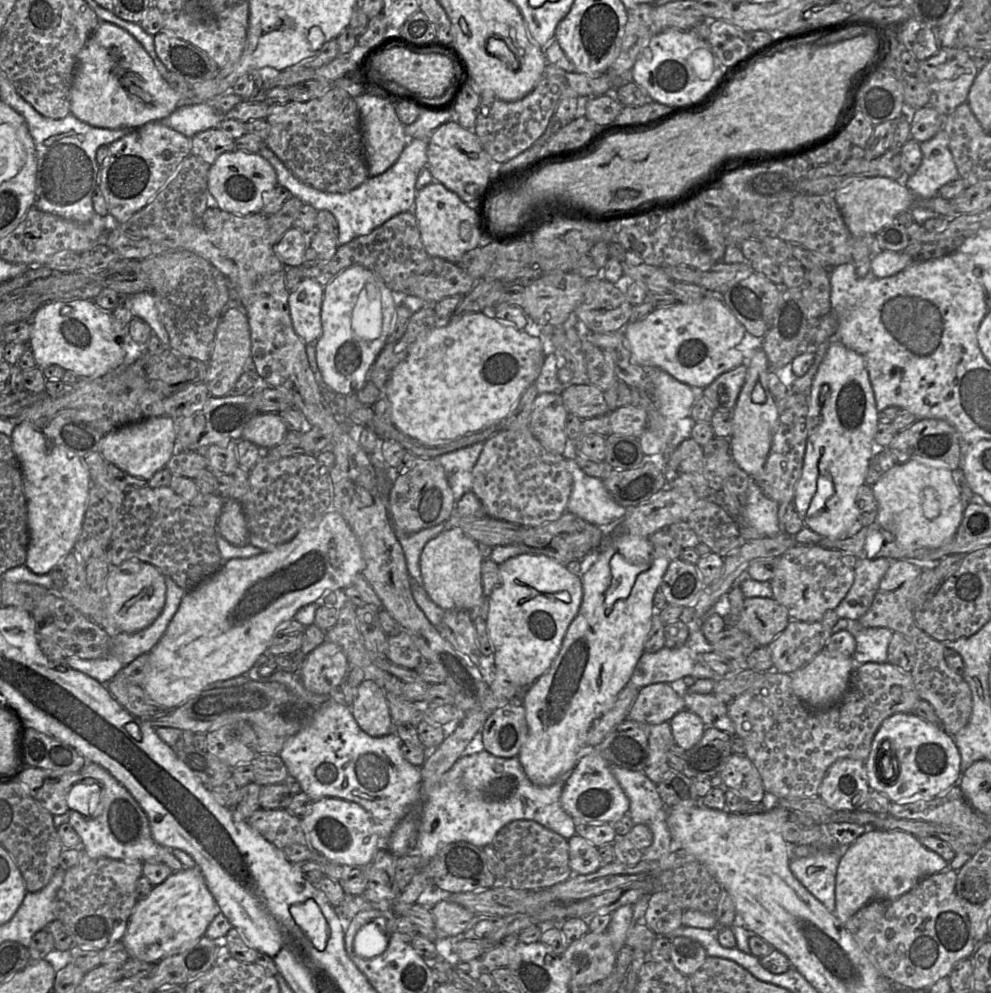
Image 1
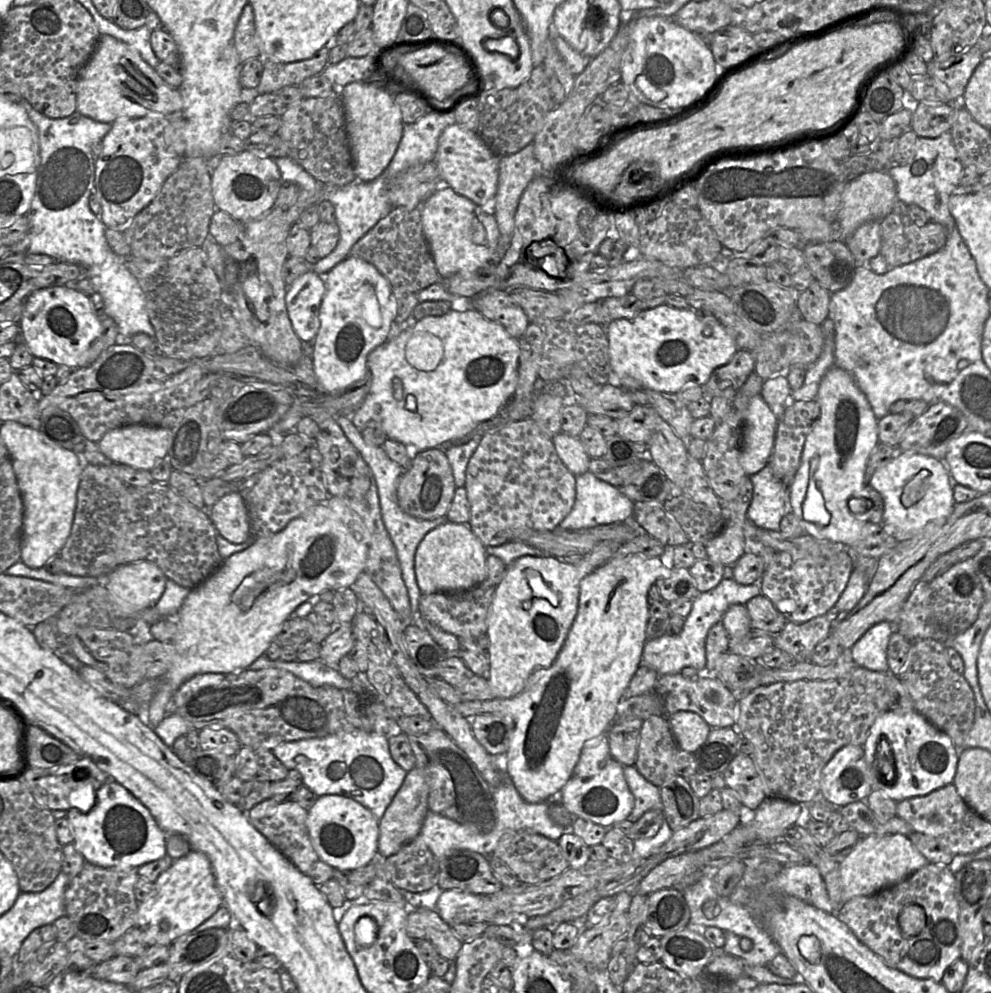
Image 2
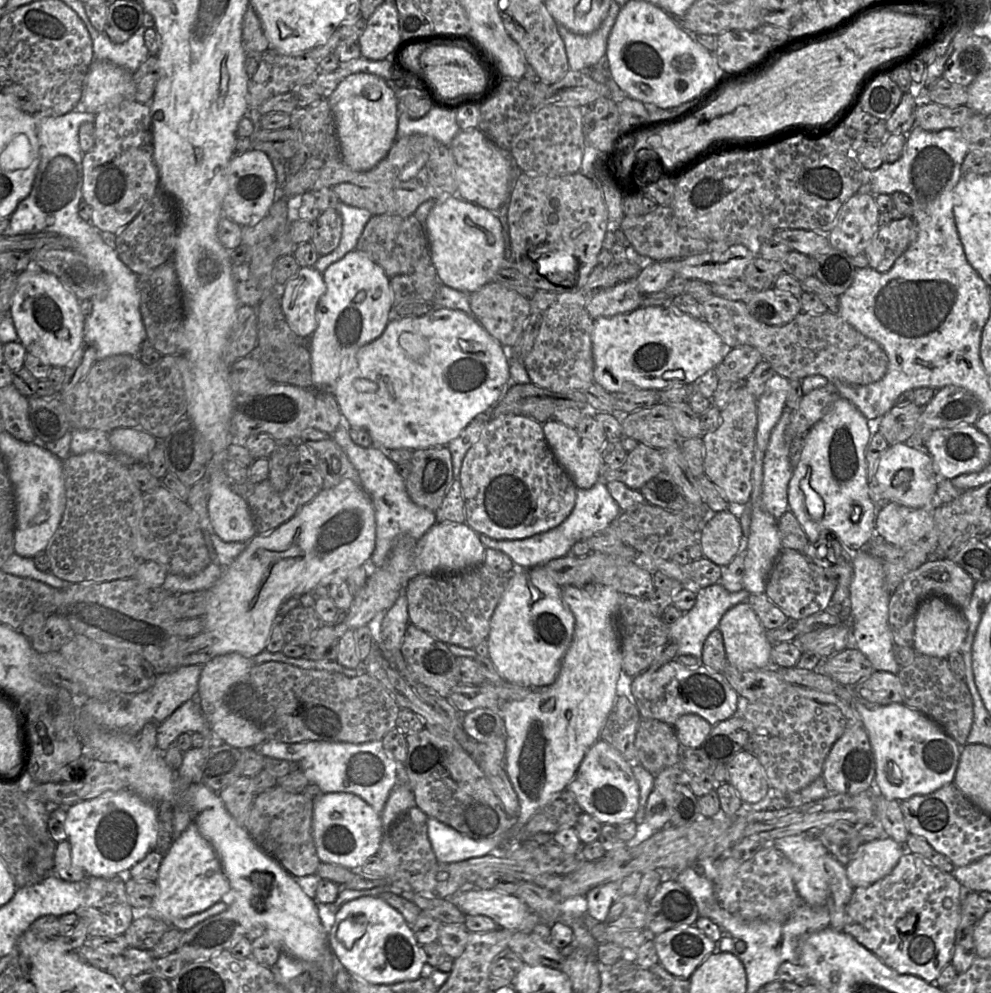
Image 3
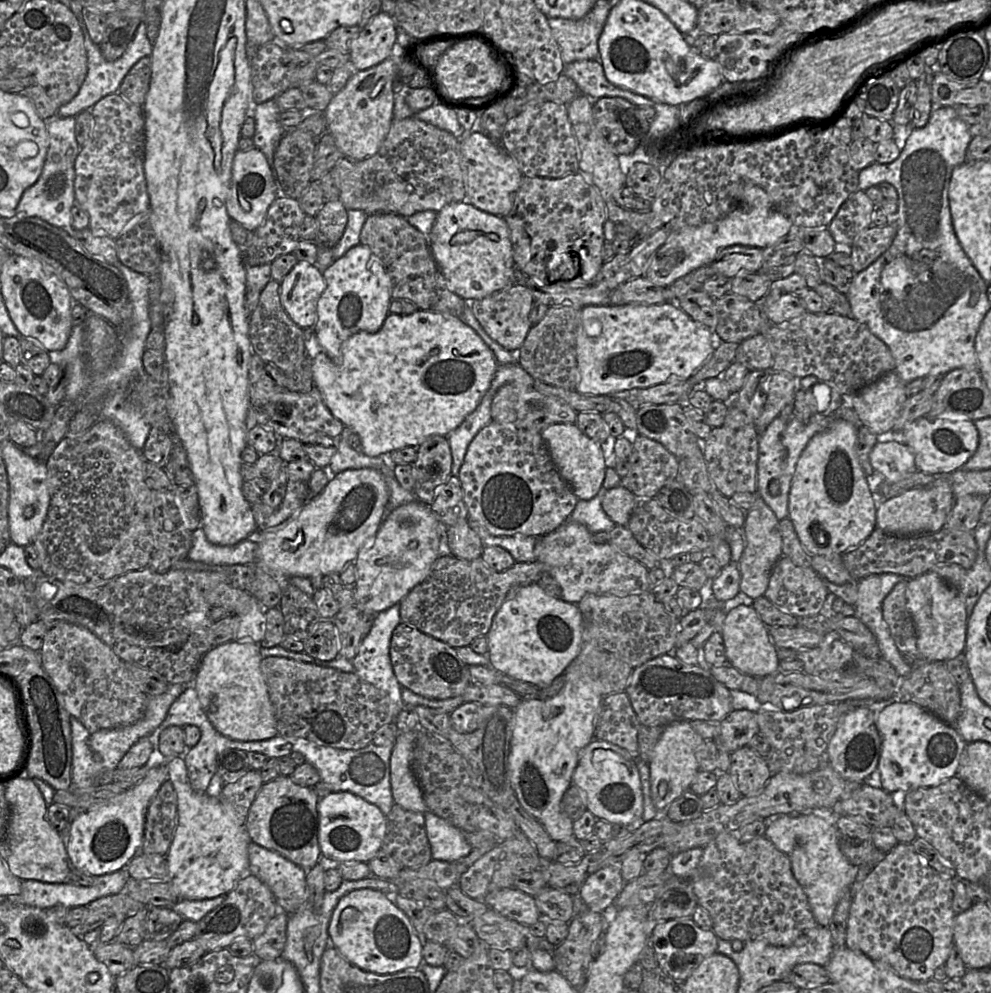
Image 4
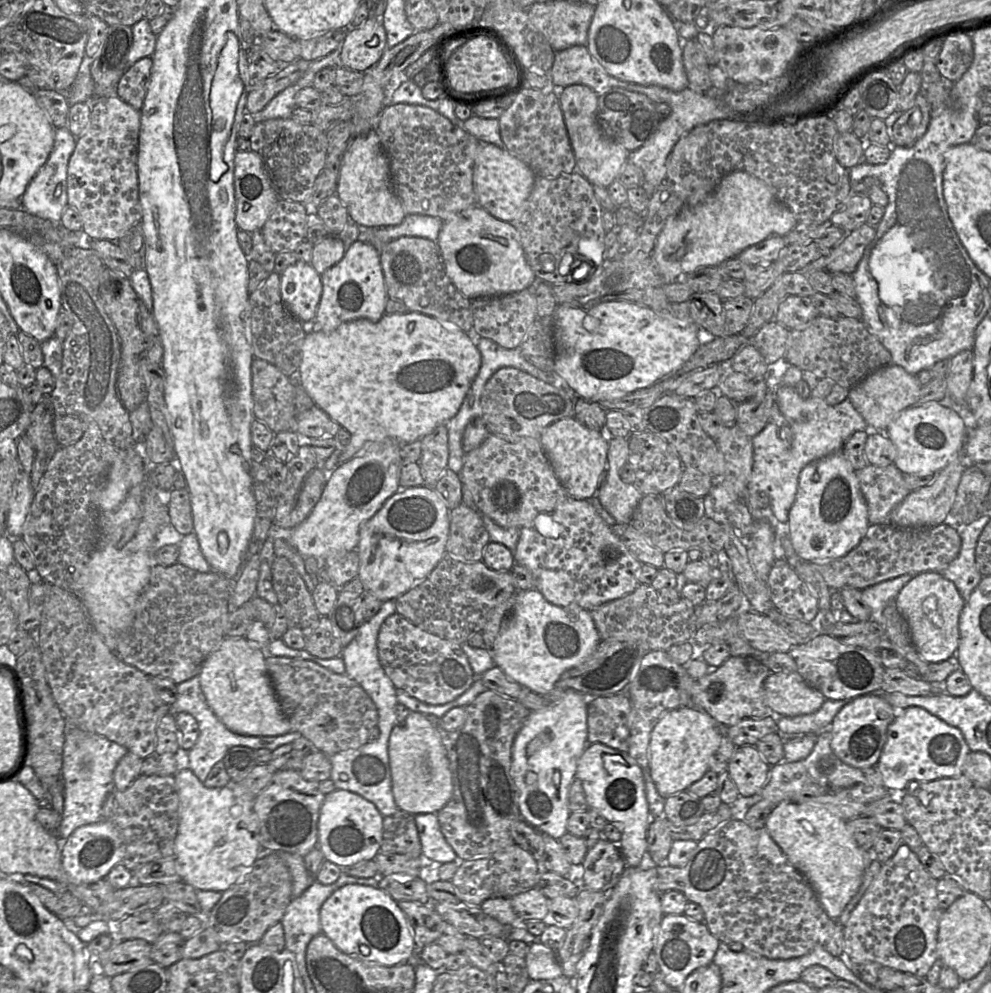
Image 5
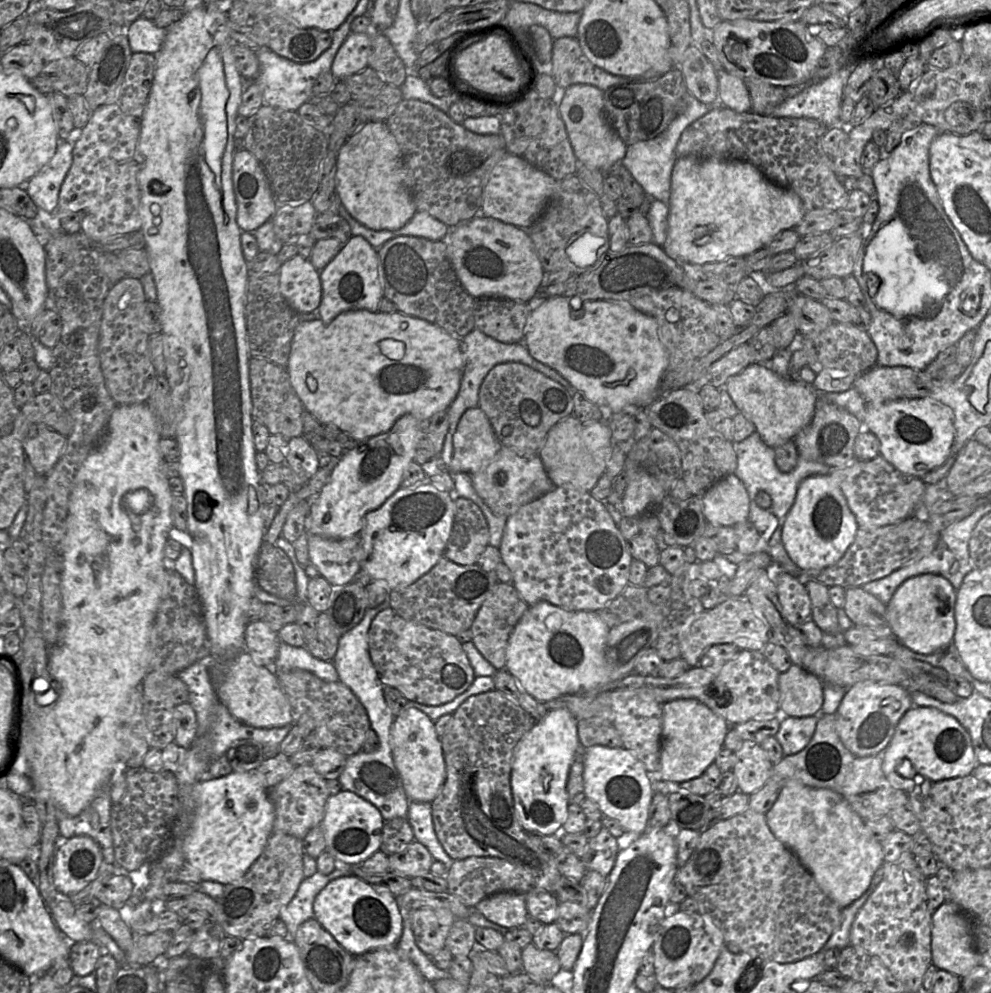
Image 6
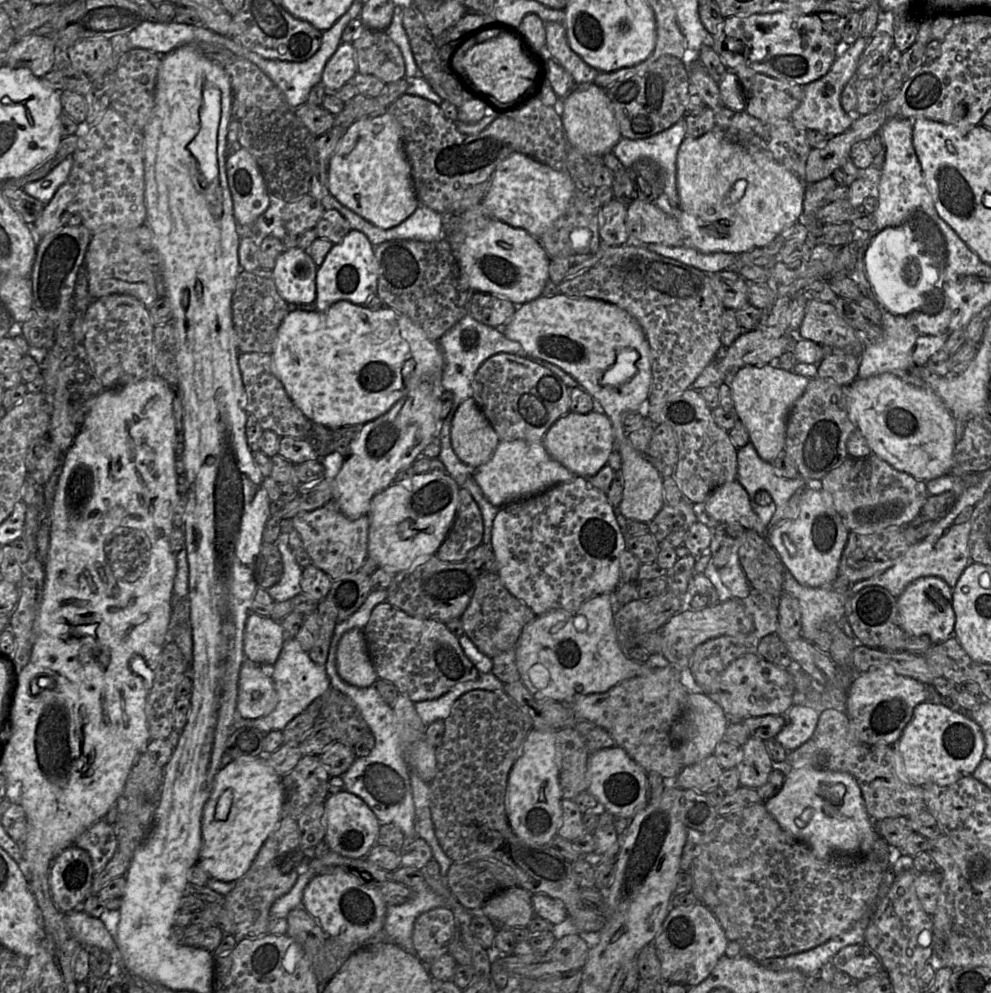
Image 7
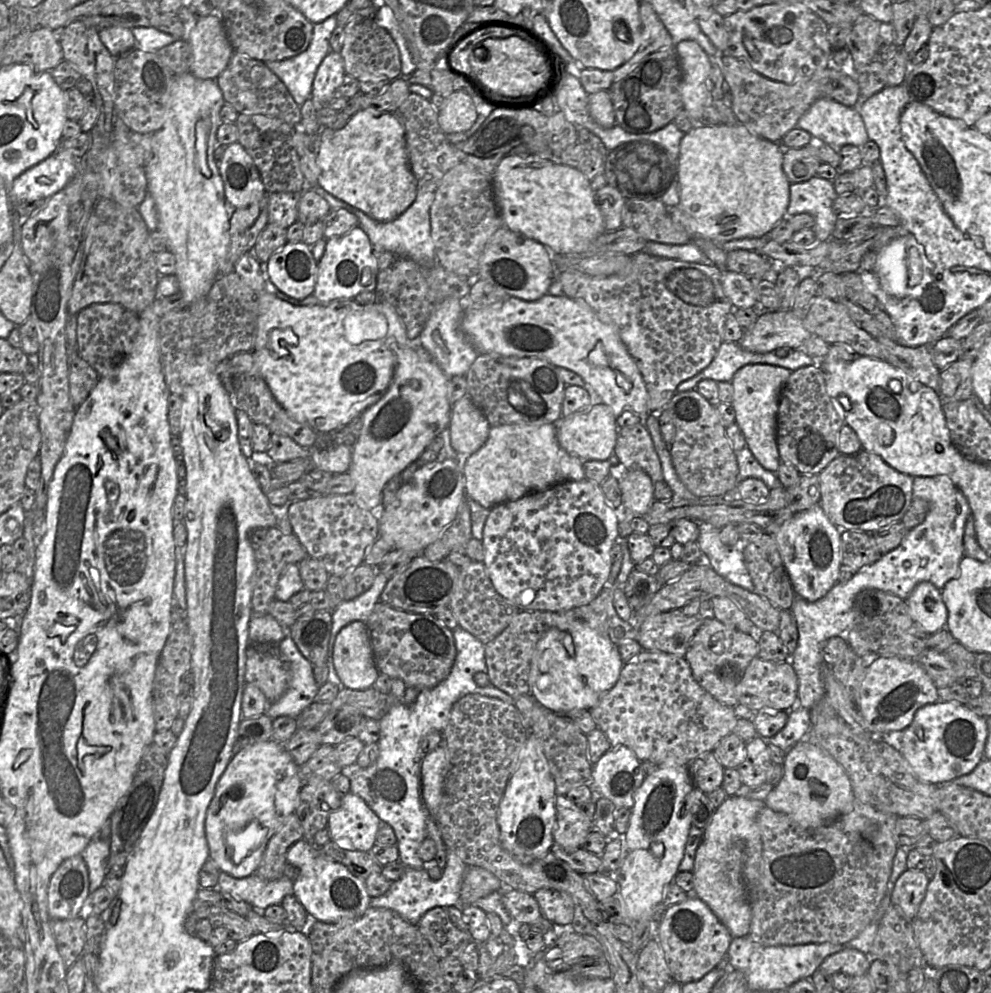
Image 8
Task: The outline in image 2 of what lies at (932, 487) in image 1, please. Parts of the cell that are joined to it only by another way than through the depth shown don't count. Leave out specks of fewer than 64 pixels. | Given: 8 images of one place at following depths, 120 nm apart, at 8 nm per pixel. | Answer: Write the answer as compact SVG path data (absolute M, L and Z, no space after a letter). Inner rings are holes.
M898 448L895 449L895 457L873 474L869 485L881 494L884 501L881 525L898 541L909 539L930 522L946 522L956 504L944 460L904 454Z

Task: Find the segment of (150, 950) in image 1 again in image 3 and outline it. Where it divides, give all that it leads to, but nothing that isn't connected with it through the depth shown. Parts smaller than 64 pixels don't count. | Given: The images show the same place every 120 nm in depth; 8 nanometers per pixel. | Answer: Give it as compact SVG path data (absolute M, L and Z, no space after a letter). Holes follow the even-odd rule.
M194 821L173 840L159 867L156 884L157 893L151 907L160 919L168 922L178 918L185 918L210 908L231 889L215 849L200 833Z

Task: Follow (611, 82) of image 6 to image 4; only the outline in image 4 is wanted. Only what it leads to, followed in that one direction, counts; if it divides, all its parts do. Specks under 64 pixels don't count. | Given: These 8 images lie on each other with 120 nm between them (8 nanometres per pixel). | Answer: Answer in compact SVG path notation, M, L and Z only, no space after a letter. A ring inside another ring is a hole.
M598 59L575 61L565 64L563 74L571 78L581 94L597 100L602 97L621 97L637 106L648 106L648 101L638 98L624 88L614 85L605 76Z

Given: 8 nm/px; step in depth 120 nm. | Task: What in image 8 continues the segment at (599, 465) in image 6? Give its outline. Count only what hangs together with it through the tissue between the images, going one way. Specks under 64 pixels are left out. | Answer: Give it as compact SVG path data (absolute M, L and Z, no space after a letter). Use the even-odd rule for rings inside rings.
M604 403L591 405L569 416L561 417L554 425L560 446L582 461L608 460L614 454L618 425L613 410Z

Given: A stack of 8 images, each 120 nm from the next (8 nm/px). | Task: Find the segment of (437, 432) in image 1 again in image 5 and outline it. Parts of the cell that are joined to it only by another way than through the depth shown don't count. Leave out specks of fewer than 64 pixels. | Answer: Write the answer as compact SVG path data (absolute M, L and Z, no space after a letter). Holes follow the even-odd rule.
M408 311L385 314L378 322L358 318L343 323L331 333L318 330L315 324L304 339L299 376L314 403L351 434L350 443L338 459L341 465L355 457L368 442L397 440L408 444L446 424L459 411L480 366L480 352L466 332L450 322Z

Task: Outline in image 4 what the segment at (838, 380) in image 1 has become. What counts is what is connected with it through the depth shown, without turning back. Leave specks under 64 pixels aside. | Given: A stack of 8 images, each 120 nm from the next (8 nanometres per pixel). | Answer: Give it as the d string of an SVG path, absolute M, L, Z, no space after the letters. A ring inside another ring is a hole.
M838 419L810 439L796 464L788 517L803 548L811 556L832 552L843 554L857 548L877 527L877 505L856 453L857 434L853 424Z

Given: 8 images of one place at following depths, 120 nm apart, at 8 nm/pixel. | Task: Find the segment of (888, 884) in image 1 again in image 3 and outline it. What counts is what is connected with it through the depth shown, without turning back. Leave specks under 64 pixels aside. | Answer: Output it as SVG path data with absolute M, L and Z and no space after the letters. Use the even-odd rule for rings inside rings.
M888 836L862 843L846 865L853 888L869 886L889 874L907 851L903 844Z

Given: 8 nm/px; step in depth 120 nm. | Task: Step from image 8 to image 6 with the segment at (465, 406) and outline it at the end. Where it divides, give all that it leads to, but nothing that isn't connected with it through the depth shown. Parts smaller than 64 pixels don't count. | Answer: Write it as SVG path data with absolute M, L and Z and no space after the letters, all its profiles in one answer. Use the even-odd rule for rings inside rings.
M481 408L467 409L459 419L453 435L452 473L473 474L500 450L502 444Z

